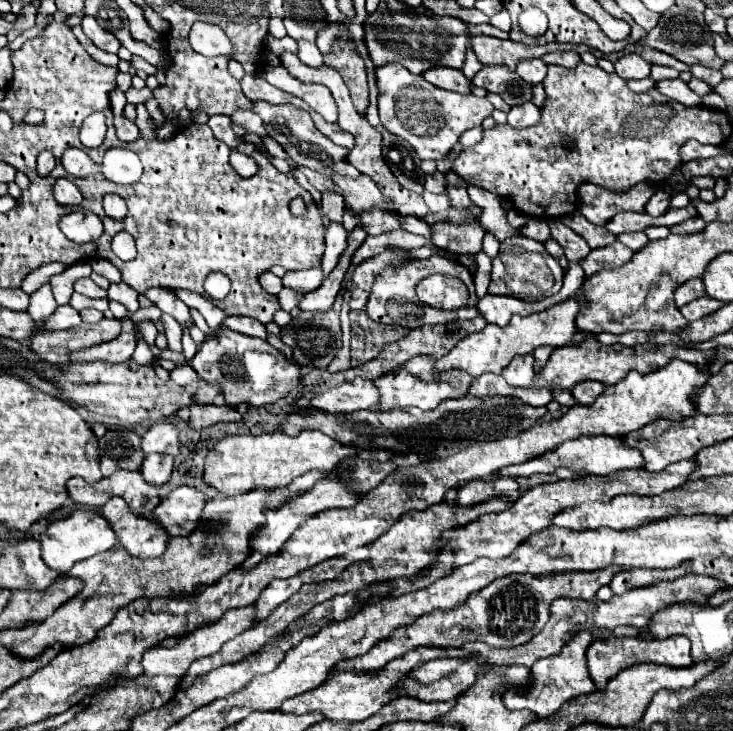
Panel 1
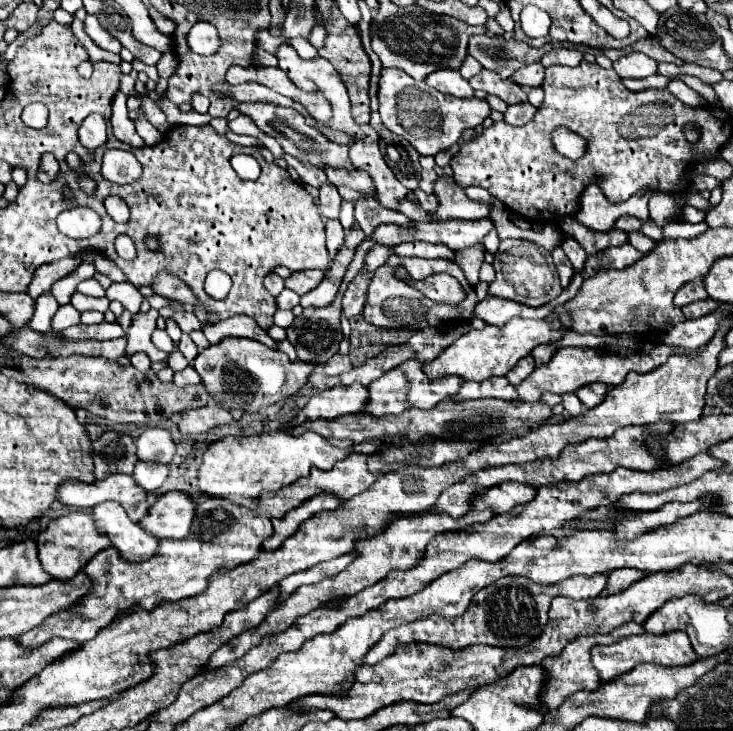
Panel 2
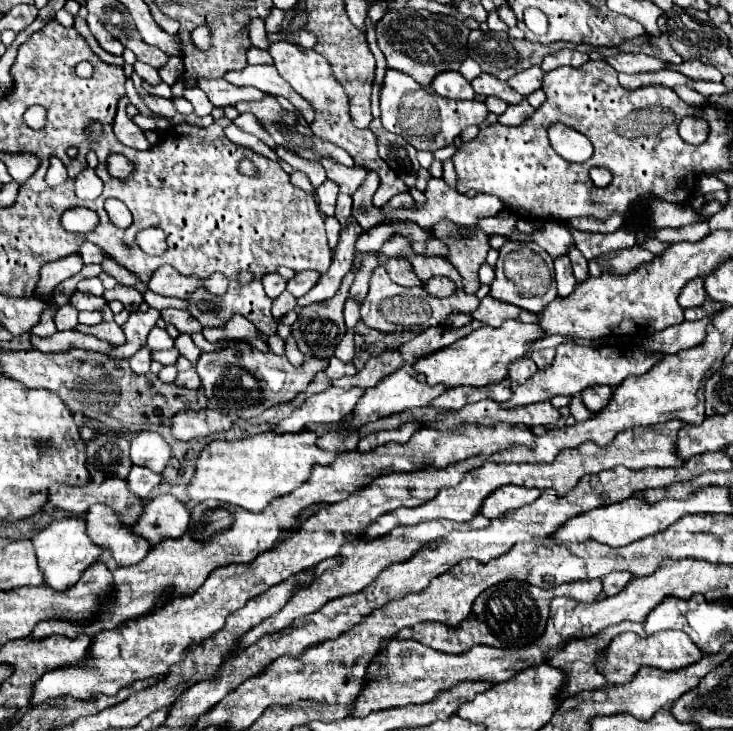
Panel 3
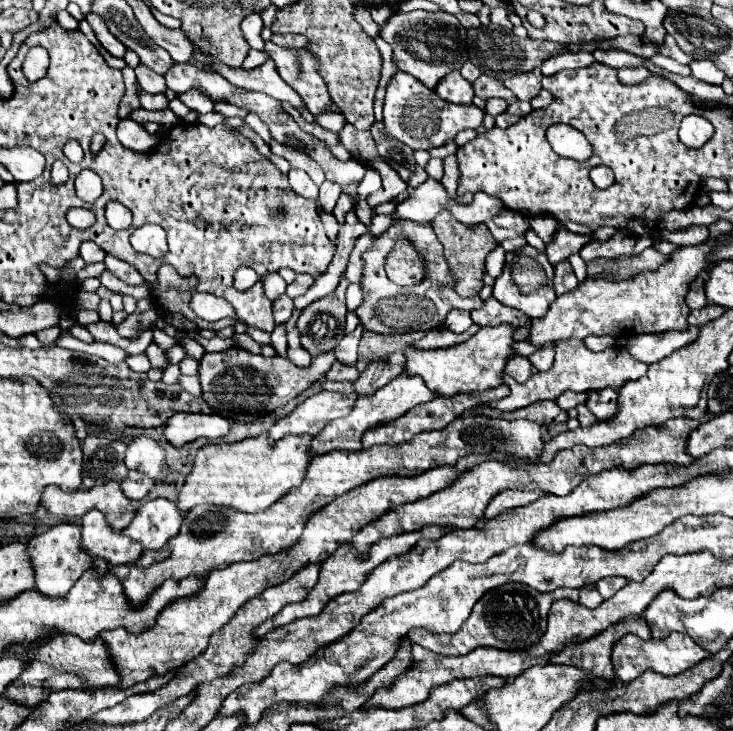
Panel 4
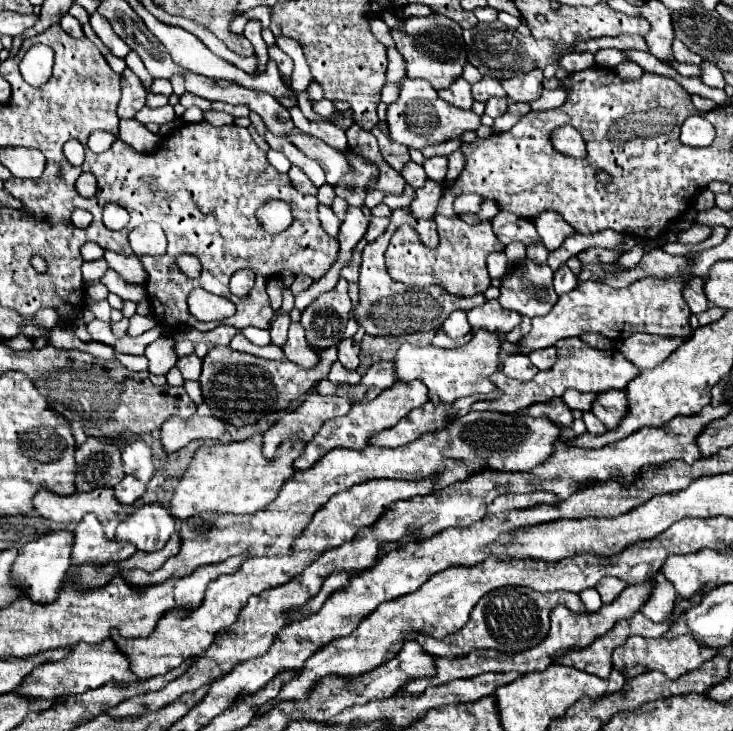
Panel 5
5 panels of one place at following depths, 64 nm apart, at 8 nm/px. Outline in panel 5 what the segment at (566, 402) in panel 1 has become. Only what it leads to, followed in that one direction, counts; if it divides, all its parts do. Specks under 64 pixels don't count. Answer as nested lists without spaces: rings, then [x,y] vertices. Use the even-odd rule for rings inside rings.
[[[591,411],[582,413],[582,420],[589,432],[594,434],[603,434],[607,428],[600,422]]]

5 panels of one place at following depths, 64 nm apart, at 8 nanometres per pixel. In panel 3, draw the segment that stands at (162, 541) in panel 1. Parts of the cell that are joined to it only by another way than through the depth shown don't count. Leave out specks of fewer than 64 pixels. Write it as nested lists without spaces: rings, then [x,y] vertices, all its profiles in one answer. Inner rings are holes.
[[[94,504],[86,512],[86,524],[88,536],[96,544],[110,548],[118,564],[138,564],[152,550],[152,544],[148,544],[142,536],[136,536],[132,526],[120,524],[120,518],[112,512],[112,508],[108,508],[108,504]]]

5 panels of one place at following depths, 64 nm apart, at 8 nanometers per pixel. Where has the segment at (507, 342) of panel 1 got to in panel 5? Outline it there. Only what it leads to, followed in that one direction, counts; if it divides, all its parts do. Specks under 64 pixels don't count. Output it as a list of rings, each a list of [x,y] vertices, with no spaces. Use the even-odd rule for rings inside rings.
[[[478,330],[466,346],[452,348],[452,350],[444,350],[436,346],[402,344],[394,358],[396,376],[402,382],[422,380],[424,386],[428,388],[428,396],[432,404],[440,404],[440,402],[452,404],[456,398],[462,398],[462,396],[488,394],[496,388],[490,376],[500,370],[502,342],[504,342],[504,336],[500,336],[498,332]]]

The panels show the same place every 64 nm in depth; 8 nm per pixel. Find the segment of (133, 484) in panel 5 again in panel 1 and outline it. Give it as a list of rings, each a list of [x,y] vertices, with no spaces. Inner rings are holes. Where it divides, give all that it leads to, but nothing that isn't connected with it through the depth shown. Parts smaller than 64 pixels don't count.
[[[152,454],[146,456],[142,462],[142,474],[144,480],[156,486],[162,486],[170,480],[172,470],[174,470],[174,456],[164,456],[164,454]]]

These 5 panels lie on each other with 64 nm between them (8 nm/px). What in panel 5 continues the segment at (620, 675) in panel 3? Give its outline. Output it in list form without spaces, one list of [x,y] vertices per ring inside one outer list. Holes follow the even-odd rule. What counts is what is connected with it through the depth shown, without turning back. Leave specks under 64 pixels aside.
[[[684,634],[684,636],[676,636],[672,640],[666,640],[666,638],[642,638],[642,636],[630,636],[624,646],[616,648],[614,654],[612,654],[612,664],[616,670],[624,672],[626,678],[634,678],[642,672],[648,672],[648,670],[658,670],[662,672],[664,676],[668,678],[678,678],[694,668],[698,668],[700,664],[704,664],[706,660],[710,660],[712,656],[716,654],[716,650],[710,650],[710,648],[702,648],[696,644],[696,640],[690,636],[690,634]]]

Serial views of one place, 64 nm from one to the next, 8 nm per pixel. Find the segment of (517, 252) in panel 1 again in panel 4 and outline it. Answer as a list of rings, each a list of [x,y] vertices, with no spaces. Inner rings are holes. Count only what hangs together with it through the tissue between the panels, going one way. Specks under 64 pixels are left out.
[[[506,252],[506,264],[502,268],[502,274],[496,278],[494,282],[494,292],[492,296],[502,302],[504,306],[510,306],[510,308],[518,308],[522,310],[526,316],[530,318],[540,318],[548,312],[548,306],[550,302],[556,298],[556,292],[552,288],[552,292],[538,292],[540,288],[544,288],[548,284],[548,276],[544,272],[544,268],[530,256],[526,256],[524,252],[518,252],[518,254],[510,254]]]

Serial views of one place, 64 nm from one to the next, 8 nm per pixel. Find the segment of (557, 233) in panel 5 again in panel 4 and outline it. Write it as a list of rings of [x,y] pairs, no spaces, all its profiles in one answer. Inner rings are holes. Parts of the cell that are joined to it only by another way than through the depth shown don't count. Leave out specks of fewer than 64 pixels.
[[[534,216],[532,218],[532,228],[534,228],[534,232],[544,240],[544,242],[550,242],[550,238],[552,238],[552,234],[556,232],[556,228],[558,228],[558,220],[556,218],[552,218],[552,216]]]

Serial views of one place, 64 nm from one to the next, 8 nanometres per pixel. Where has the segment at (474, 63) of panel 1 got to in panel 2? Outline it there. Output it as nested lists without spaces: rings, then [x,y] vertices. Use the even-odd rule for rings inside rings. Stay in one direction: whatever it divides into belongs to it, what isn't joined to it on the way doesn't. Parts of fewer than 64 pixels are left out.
[[[468,54],[466,60],[464,60],[464,64],[462,64],[462,68],[460,68],[460,74],[462,74],[466,80],[470,80],[470,78],[476,76],[480,70],[482,70],[482,66]]]

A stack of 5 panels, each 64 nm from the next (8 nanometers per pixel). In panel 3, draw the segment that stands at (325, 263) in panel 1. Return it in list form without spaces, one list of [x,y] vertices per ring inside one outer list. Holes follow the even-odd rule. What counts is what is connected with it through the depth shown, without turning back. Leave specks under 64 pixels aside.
[[[326,218],[326,232],[328,232],[328,244],[334,250],[338,240],[340,240],[340,232],[342,232],[340,222],[336,218]]]

